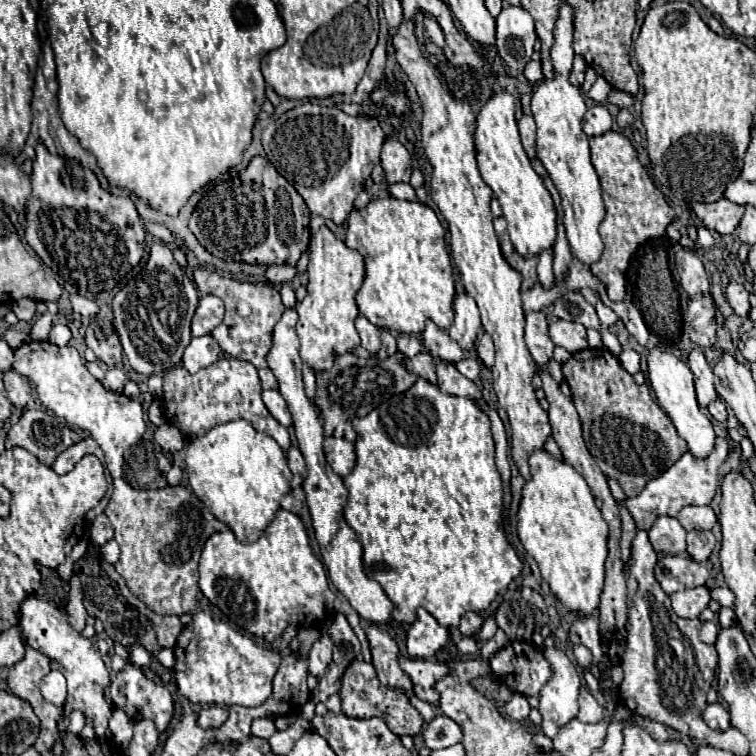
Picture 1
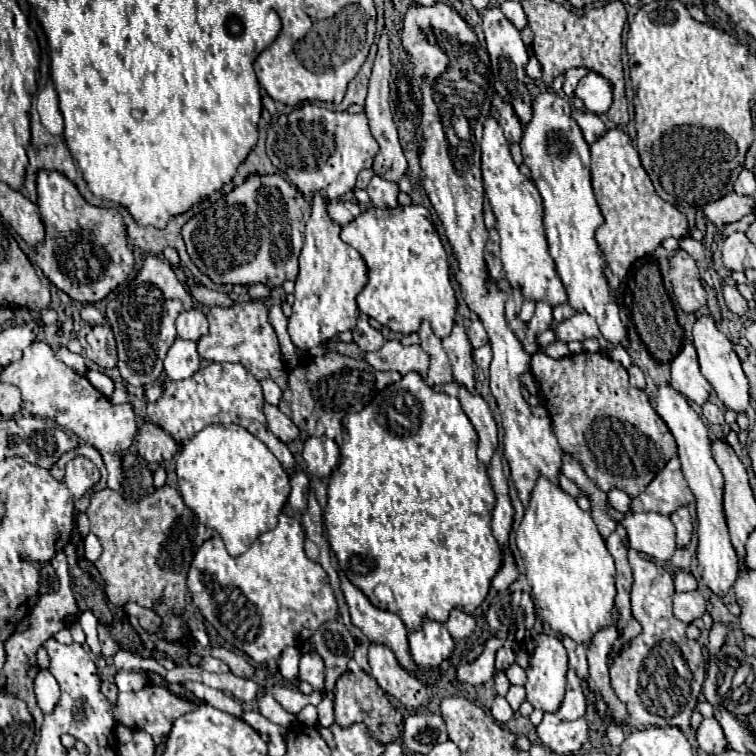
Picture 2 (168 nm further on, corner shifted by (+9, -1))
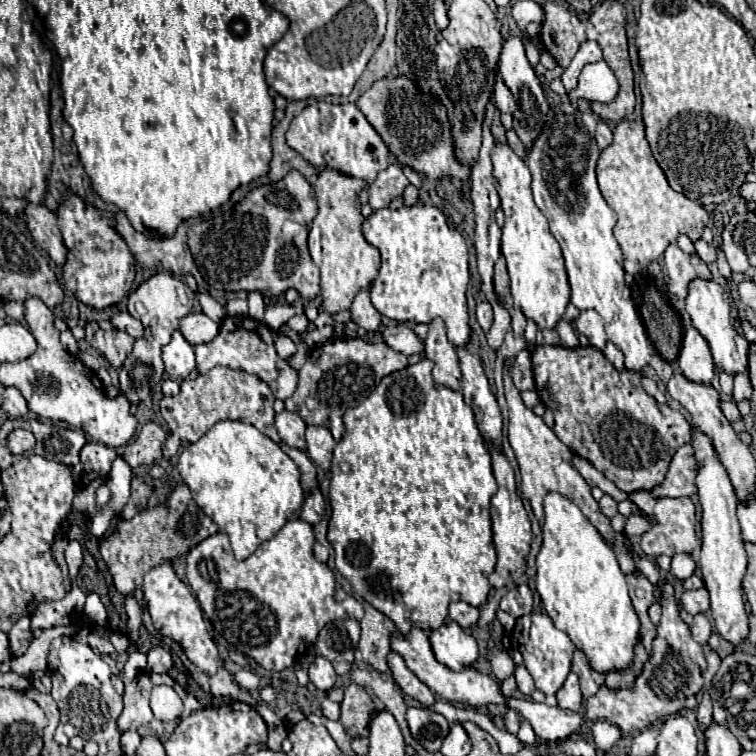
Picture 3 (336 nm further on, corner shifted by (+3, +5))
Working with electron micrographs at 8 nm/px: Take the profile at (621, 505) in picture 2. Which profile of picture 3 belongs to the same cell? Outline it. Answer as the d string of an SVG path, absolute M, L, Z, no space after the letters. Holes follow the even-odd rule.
M640 490L640 492L632 492L630 500L640 510L644 510L646 514L650 514L650 518L654 518L656 526L660 526L660 532L646 532L646 534L642 534L640 548L642 548L644 554L648 554L650 558L656 558L660 554L674 556L678 552L690 554L698 546L698 536L696 536L696 506L692 506L690 498L654 498L652 492Z

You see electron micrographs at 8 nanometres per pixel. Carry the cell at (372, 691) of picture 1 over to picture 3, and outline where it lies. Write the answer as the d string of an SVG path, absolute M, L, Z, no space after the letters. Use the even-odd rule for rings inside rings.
M352 682L344 690L340 724L344 726L344 730L350 738L366 738L368 736L368 722L376 710L378 710L376 700L362 686Z

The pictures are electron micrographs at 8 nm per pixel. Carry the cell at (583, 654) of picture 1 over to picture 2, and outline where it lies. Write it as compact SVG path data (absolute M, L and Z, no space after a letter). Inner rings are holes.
M570 668L566 696L564 696L564 702L562 702L560 710L556 712L556 716L560 716L560 720L576 720L576 718L582 718L584 714L586 714L586 698L582 692L582 680Z

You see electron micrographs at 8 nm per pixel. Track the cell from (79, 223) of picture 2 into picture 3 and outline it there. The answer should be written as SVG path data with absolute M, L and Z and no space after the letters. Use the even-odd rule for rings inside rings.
M74 194L58 208L58 226L68 248L68 260L62 266L64 284L82 304L96 310L118 304L130 292L136 274L134 256L122 236L112 228L112 222L112 214L84 204L84 200Z

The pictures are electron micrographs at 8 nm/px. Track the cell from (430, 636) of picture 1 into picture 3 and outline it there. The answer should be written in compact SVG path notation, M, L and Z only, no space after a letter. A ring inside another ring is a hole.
M446 618L444 624L434 630L430 642L436 660L454 672L470 668L478 658L478 644L472 634L462 630L450 618Z

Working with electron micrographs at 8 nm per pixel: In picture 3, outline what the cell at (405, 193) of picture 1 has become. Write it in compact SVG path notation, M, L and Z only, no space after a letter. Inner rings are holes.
M392 162L384 172L378 174L378 178L374 180L374 184L368 188L372 210L386 208L394 198L402 196L404 188L406 188L408 184L410 184L410 182L408 182L408 178L402 174L400 164Z

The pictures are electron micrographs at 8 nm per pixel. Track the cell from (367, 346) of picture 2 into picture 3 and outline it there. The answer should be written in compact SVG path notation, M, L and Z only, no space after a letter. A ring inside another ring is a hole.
M396 324L396 326L386 326L380 328L384 334L384 340L388 346L392 346L394 350L410 356L410 354L420 354L424 356L424 342L416 336L416 332L412 328L408 328L406 324Z

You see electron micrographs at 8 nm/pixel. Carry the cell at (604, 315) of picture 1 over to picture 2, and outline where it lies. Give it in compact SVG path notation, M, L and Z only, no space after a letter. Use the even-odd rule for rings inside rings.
M554 92L538 94L532 102L532 118L524 128L520 146L524 164L530 168L532 180L544 202L546 240L556 262L556 270L566 286L568 302L576 312L590 314L610 344L620 344L626 336L626 326L620 320L618 304L610 298L610 288L602 274L604 256L594 240L594 232L604 218L592 192L590 152L578 124L572 118L568 100Z

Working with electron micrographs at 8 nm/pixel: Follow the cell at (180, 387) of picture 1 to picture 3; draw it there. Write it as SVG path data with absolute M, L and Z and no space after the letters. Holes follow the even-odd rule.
M216 366L204 376L194 376L194 378L184 380L180 384L178 396L164 398L160 402L160 412L170 426L170 432L186 442L198 442L220 420L238 420L238 422L246 422L246 424L256 426L262 434L266 434L276 444L280 444L280 448L294 460L294 464L300 468L300 474L302 474L302 488L306 494L310 494L310 490L318 488L316 464L304 452L300 452L296 448L288 448L280 440L276 426L274 426L274 410L272 410L274 400L276 398L272 394L272 390L258 376L242 372L242 370Z

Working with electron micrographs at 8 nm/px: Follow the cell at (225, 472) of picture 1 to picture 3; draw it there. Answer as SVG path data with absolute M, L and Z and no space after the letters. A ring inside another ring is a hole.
M232 420L214 424L208 434L182 450L178 470L196 504L228 534L238 560L246 560L286 520L300 516L304 490L300 486L298 466L276 442L252 424Z

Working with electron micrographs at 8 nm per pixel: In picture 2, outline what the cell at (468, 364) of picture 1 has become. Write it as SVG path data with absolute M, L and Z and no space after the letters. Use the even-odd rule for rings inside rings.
M486 344L486 346L482 346L482 348L478 348L478 350L474 350L474 362L476 362L476 366L480 366L482 370L488 370L488 366L490 366L490 360L492 360L492 350L490 350L490 344Z

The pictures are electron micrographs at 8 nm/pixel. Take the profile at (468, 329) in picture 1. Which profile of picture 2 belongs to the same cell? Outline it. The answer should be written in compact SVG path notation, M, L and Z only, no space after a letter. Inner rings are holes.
M456 322L452 328L452 334L442 340L444 350L448 352L448 358L452 362L454 380L474 392L474 362L472 362L472 346L466 336L464 324Z

